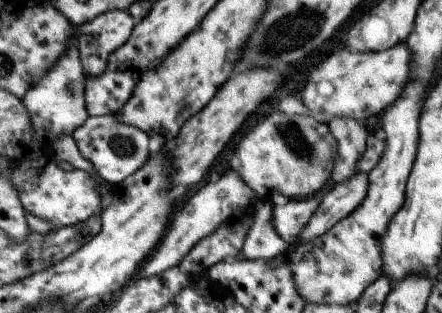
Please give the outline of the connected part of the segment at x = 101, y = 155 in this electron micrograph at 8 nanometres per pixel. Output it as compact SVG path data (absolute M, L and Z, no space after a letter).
M89 116L88 121L74 133L81 154L110 185L120 184L136 173L150 155L150 134L139 127L122 123L114 116Z

